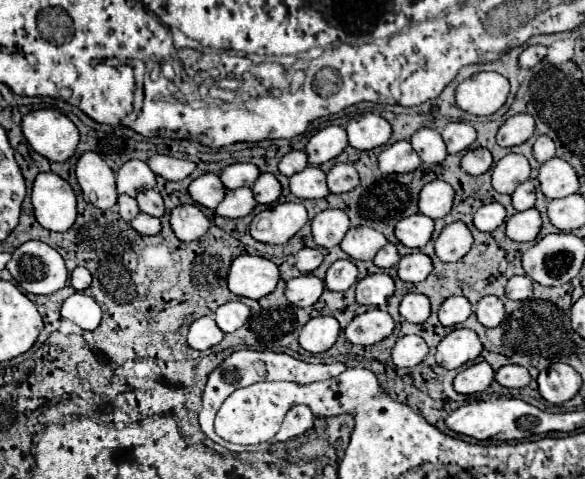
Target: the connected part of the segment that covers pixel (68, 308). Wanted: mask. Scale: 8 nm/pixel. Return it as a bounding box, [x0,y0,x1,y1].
[62,293,102,331]

